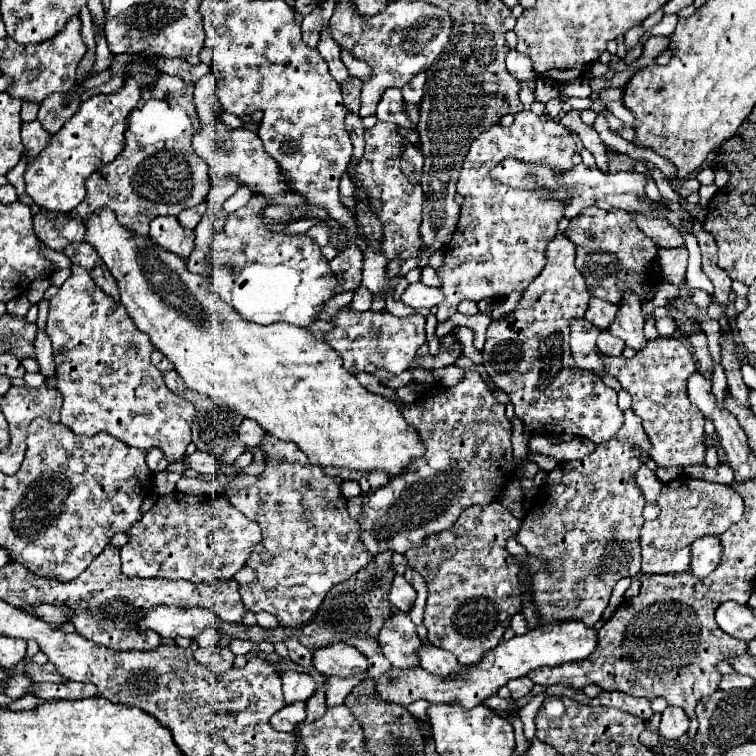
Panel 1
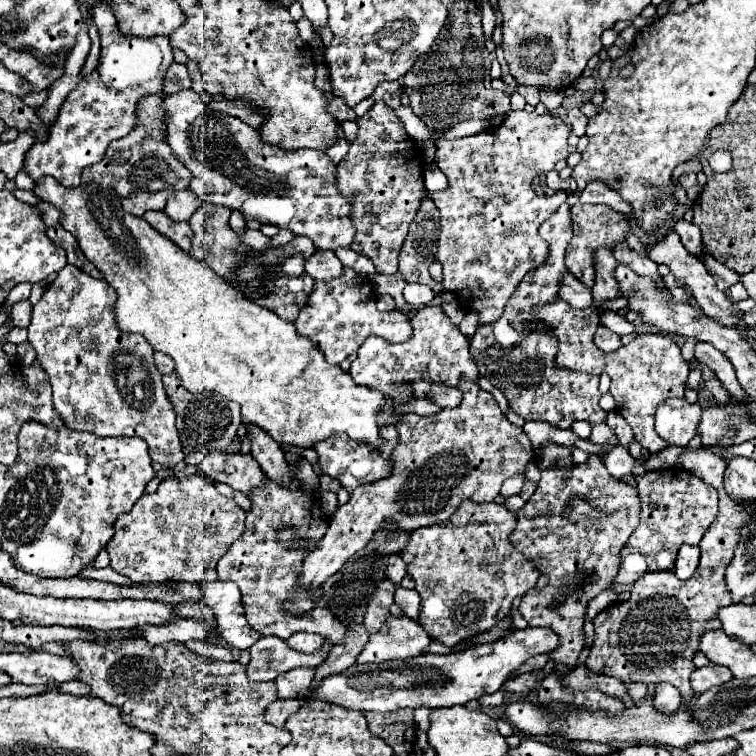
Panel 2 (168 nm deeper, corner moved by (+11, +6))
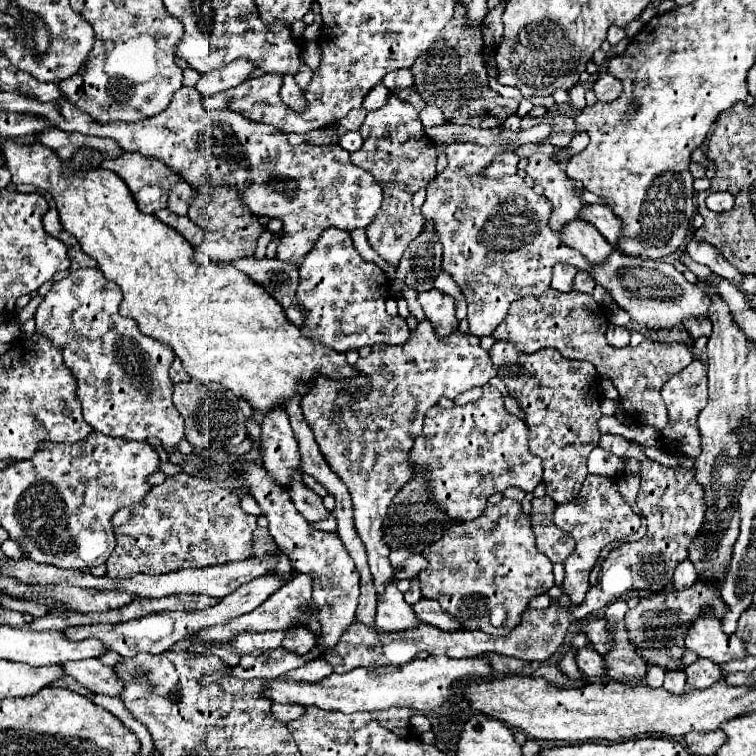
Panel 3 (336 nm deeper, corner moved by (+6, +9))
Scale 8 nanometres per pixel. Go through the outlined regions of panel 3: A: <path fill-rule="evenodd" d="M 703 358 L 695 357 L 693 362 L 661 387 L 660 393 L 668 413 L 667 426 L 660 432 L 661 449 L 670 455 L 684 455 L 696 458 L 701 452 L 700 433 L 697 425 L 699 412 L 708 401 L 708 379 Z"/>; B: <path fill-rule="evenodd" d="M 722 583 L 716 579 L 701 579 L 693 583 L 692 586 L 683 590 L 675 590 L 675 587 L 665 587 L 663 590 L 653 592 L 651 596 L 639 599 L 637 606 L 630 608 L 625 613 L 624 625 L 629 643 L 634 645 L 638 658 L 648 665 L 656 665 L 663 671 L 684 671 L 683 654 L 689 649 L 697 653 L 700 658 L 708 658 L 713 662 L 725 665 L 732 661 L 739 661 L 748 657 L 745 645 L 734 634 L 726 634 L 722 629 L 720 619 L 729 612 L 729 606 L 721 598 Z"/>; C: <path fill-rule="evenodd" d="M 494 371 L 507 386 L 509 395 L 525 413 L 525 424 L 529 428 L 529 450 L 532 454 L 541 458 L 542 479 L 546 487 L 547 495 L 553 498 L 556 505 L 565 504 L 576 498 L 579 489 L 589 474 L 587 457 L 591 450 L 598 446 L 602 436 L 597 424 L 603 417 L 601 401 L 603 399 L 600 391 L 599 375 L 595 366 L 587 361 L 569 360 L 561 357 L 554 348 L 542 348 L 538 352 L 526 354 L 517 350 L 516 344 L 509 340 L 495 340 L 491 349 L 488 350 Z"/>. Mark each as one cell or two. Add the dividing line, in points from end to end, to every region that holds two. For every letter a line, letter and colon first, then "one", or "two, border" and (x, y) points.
A: one
B: two, border (719, 619), (712, 616), (699, 616), (689, 626), (684, 636), (684, 645), (687, 649)
C: one

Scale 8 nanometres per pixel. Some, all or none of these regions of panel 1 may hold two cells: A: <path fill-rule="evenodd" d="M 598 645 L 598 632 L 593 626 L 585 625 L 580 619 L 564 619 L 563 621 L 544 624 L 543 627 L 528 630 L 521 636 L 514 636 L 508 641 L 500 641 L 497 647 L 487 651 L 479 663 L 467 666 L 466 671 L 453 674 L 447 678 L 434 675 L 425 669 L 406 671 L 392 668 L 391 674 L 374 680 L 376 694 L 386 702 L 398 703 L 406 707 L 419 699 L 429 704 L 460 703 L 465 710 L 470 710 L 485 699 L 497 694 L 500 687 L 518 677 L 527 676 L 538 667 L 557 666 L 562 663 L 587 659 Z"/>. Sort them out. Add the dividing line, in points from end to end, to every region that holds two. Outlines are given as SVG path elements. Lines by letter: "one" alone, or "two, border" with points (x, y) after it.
A: one

